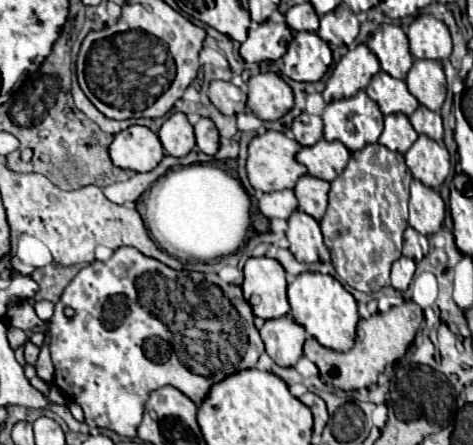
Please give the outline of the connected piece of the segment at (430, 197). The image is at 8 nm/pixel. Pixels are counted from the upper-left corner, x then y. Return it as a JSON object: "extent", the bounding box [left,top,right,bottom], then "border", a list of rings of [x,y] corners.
{"extent":[409,180,445,236],"border":[[[419,180],[411,182],[409,198],[409,226],[423,236],[431,236],[441,230],[445,218],[445,202],[437,190],[423,186]]]}

